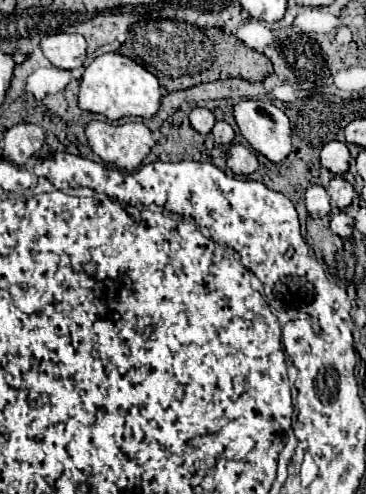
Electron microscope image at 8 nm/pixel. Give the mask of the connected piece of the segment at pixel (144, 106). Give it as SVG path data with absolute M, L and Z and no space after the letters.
M112 52L102 54L86 66L84 76L80 80L80 94L78 94L78 106L86 112L102 114L110 120L120 120L124 116L142 116L152 118L160 110L160 84L158 78L148 72L144 66L136 64L134 60Z

